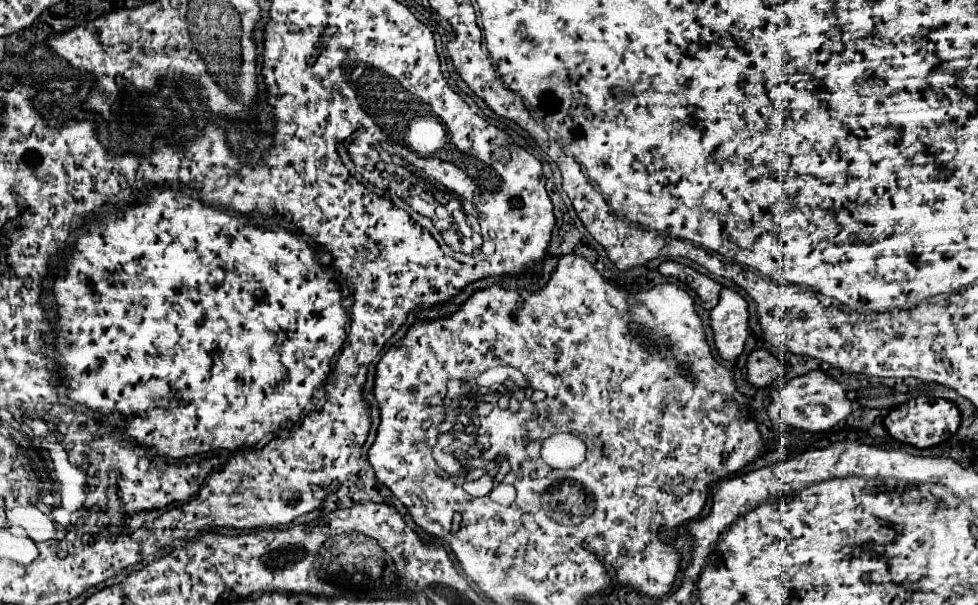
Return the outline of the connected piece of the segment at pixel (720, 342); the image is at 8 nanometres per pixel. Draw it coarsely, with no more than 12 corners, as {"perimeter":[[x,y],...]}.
{"perimeter":[[722,289],[710,311],[714,341],[736,359],[748,339],[748,303]]}

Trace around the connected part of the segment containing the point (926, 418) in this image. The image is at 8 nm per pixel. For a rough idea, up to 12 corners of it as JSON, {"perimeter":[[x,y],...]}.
{"perimeter":[[916,397],[892,409],[894,439],[926,449],[962,421],[952,401]]}

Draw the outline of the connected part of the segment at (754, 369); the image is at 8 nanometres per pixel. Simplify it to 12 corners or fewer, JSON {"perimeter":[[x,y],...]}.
{"perimeter":[[766,349],[748,355],[748,381],[766,387],[784,373]]}

